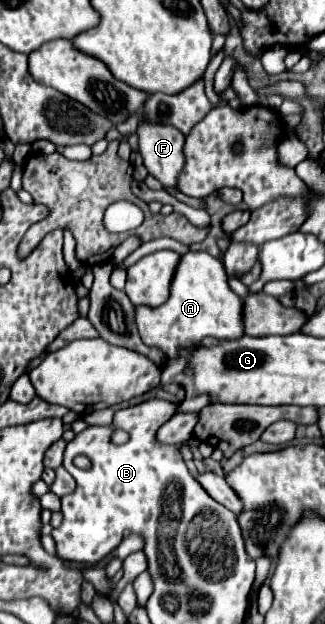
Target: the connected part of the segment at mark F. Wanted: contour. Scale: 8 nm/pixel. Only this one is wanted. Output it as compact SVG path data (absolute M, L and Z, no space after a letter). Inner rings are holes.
M140 120L140 154L150 176L164 188L178 190L178 176L184 170L184 134L170 126L158 126Z

